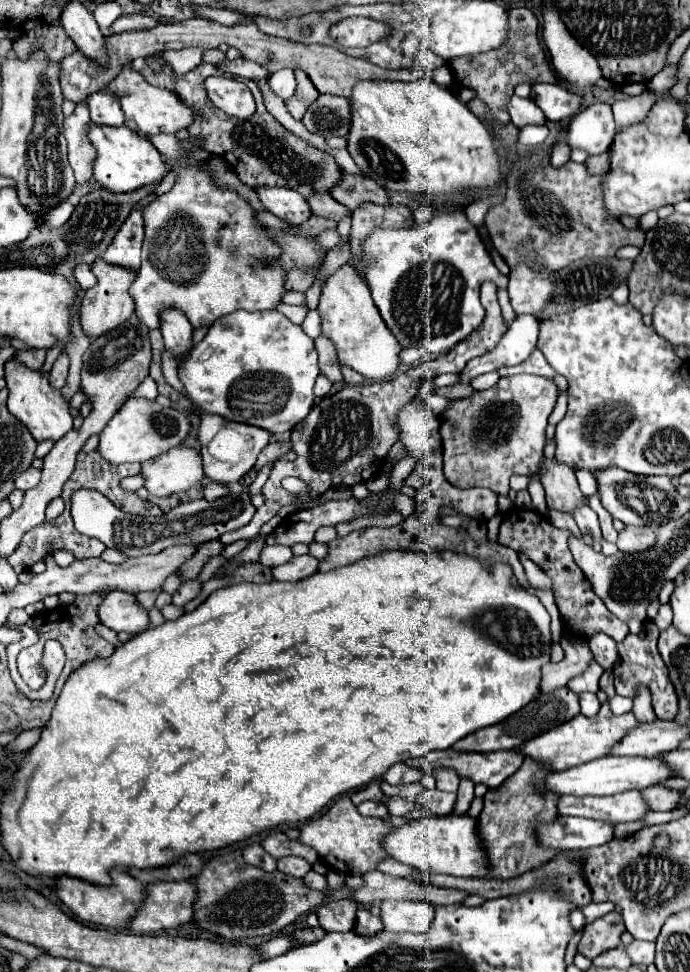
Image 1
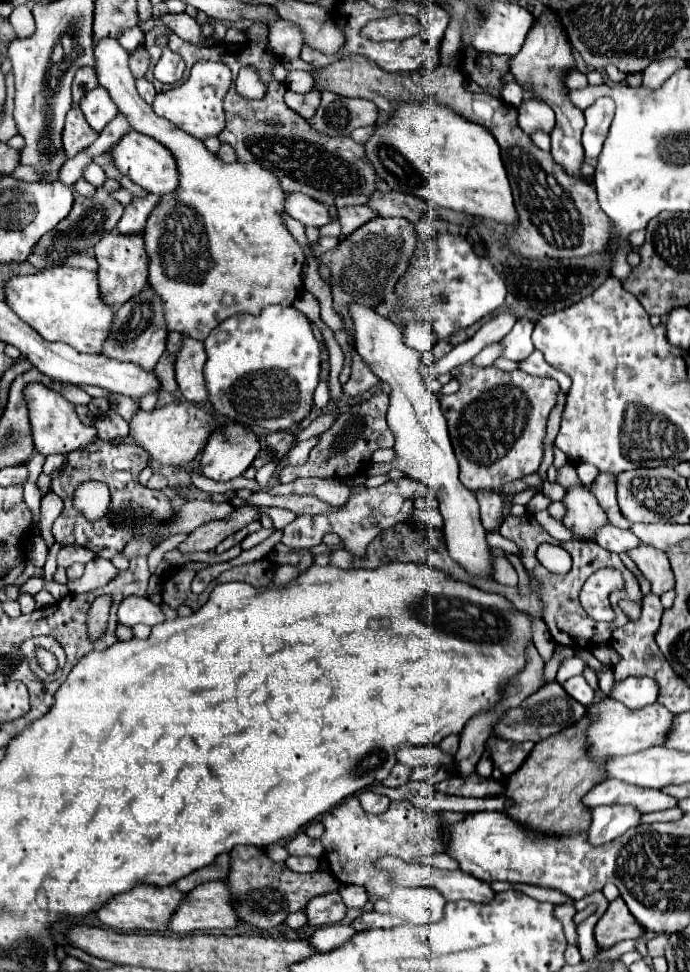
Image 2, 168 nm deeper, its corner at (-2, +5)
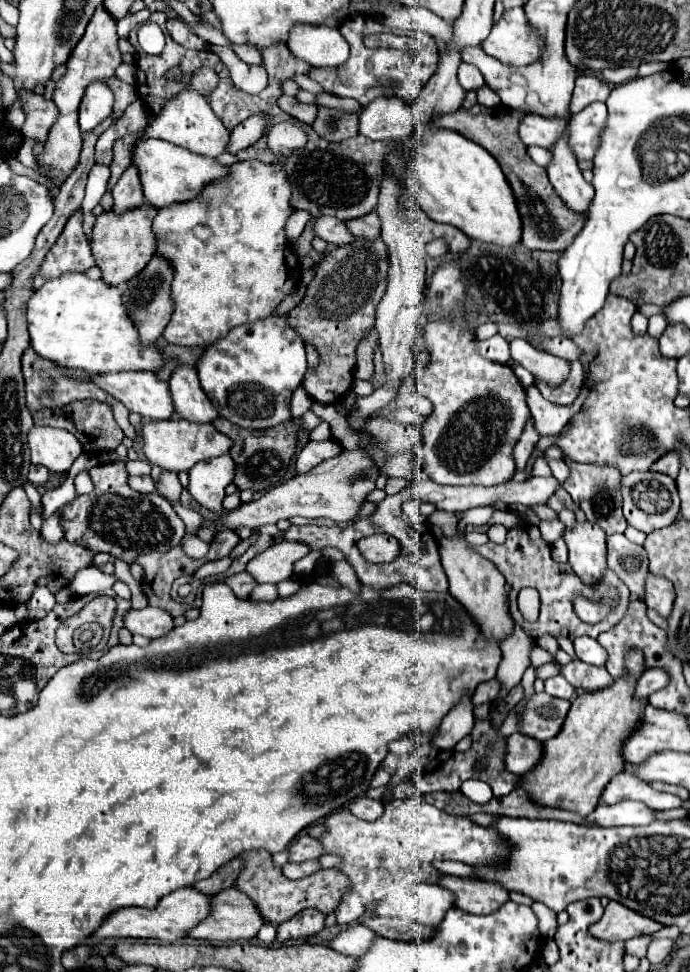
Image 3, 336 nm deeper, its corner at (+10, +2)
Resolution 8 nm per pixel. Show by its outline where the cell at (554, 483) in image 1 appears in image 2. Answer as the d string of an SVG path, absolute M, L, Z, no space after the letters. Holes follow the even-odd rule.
M574 487L566 491L564 505L566 505L566 515L562 521L564 527L568 527L574 535L578 535L584 543L594 541L598 529L608 525L606 513L586 487Z

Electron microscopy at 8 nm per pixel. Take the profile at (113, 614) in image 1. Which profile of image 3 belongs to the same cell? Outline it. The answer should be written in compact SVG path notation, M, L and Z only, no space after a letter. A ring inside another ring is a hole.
M146 606L142 610L128 610L124 614L124 628L128 628L132 634L142 634L146 638L158 638L164 636L172 628L172 616L164 612L162 608Z

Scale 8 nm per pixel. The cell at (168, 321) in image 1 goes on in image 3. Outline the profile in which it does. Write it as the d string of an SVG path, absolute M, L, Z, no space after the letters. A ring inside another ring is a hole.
M178 366L170 376L168 386L180 418L190 422L212 422L218 416L198 382L198 372L194 366Z

